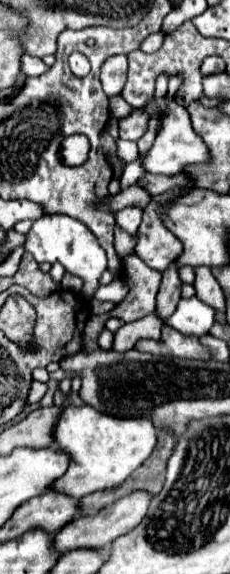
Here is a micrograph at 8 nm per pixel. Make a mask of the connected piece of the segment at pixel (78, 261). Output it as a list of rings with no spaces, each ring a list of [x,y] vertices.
[[[50,215],[50,217],[40,217],[38,221],[34,221],[24,247],[28,253],[34,255],[38,263],[42,261],[60,263],[64,265],[66,271],[82,277],[84,279],[82,293],[86,297],[92,297],[92,293],[98,287],[100,275],[106,271],[106,251],[98,245],[98,241],[94,241],[94,235],[90,233],[90,229],[86,229],[86,225],[66,215]]]

